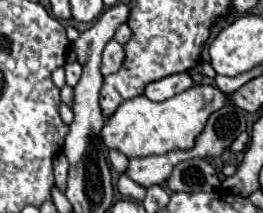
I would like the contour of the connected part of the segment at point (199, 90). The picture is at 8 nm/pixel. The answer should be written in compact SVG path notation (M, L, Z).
M198 84L182 94L176 94L164 102L152 102L146 96L136 96L122 102L122 106L106 120L102 128L102 138L108 148L132 156L150 156L150 154L168 154L174 150L190 150L196 144L196 138L206 128L206 122L212 114L210 104L220 94L218 86Z

